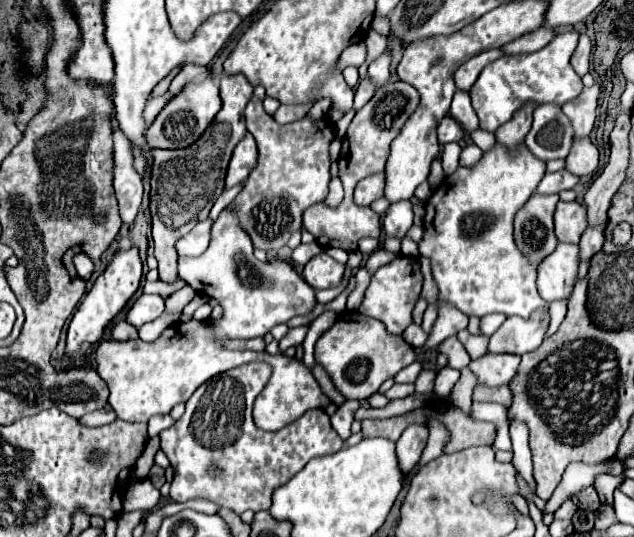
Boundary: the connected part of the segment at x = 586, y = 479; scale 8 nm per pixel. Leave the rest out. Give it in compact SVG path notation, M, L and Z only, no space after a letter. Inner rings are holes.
M571 463L567 467L567 471L563 473L563 481L559 483L559 487L555 489L553 497L546 503L546 508L542 512L543 515L557 511L557 507L567 501L569 495L573 495L575 491L581 491L583 487L593 485L595 477L599 473L607 473L607 465L583 465L583 463Z

